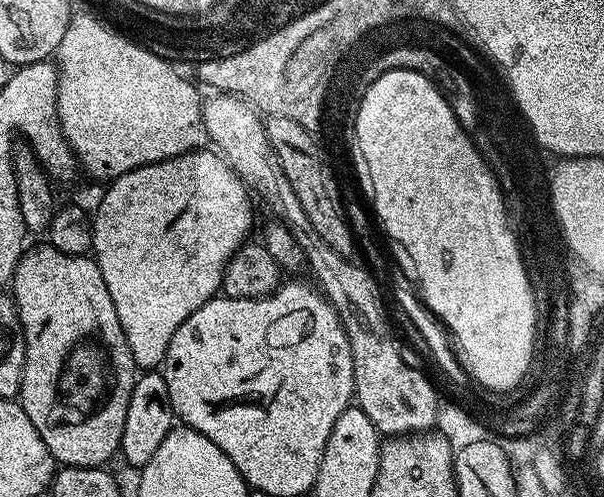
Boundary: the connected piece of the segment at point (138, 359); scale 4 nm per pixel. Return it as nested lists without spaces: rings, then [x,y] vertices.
[[[206,151],[184,152],[167,160],[145,164],[128,174],[116,177],[105,185],[106,193],[103,194],[98,209],[92,212],[92,231],[94,233],[92,259],[100,266],[100,274],[104,274],[104,286],[108,286],[108,294],[112,294],[112,306],[116,306],[116,318],[118,325],[122,327],[122,337],[126,339],[126,350],[130,354],[130,359],[142,370],[157,369],[161,365],[162,359],[166,357],[172,334],[176,334],[178,327],[192,314],[196,314],[196,310],[200,310],[200,306],[204,306],[209,300],[219,295],[222,276],[226,273],[226,265],[247,243],[246,235],[249,234],[250,227],[254,224],[254,212],[250,209],[249,198],[246,197],[248,189],[238,177],[238,173],[233,171],[217,151]]]

